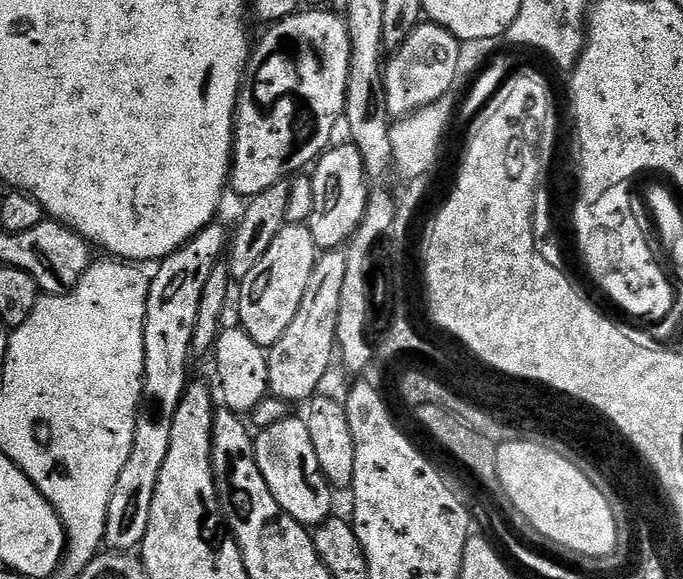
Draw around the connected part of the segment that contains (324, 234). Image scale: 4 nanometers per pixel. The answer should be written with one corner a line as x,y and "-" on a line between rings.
351,142
338,144
329,147
315,161
316,172
311,173
314,186
314,210
306,227
312,232
316,247
320,250
339,249
347,245
359,230
360,223
364,221
368,205
370,181
368,175
364,173
362,154

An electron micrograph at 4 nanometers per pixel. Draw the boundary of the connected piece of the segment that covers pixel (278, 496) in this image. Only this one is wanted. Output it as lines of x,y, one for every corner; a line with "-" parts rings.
294,419
279,421
255,437
256,465
262,470
262,478
266,478
266,486
270,486
270,494
274,494
278,506
299,524
315,526
333,515
334,489
324,476
318,454
314,454
314,442
310,442
307,423
303,419

